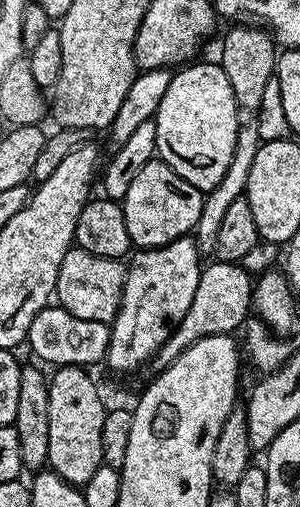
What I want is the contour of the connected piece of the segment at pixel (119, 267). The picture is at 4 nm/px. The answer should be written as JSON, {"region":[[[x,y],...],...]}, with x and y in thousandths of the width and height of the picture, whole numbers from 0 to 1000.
{"region":[[[243,483],[220,505],[207,505],[207,521],[193,529],[183,594],[210,611],[233,615],[233,623],[260,623],[260,631],[327,631],[370,639],[410,588],[417,531],[417,519],[397,509],[313,505],[273,487]]]}

